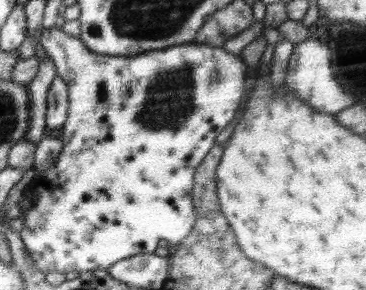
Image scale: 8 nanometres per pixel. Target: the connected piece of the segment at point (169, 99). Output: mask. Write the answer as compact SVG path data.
M55 26L43 28L39 41L47 56L53 60L57 76L69 84L69 119L61 128L60 138L63 147L56 164L40 173L35 171L33 182L29 184L25 192L25 196L34 197L34 201L32 208L22 216L24 226L22 226L20 238L26 245L26 250L29 250L34 266L43 273L61 272L66 274L70 271L82 273L98 269L106 270L115 263L130 259L132 256L154 253L158 244L161 244L160 240L168 242L172 250L177 248L196 224L196 211L194 211L194 202L191 196L196 167L204 160L208 150L214 146L218 132L226 128L226 124L230 124L236 110L240 108L240 100L244 96L244 82L247 81L244 62L238 58L238 55L234 60L234 54L230 54L222 47L196 42L165 49L159 48L158 52L148 52L148 54L133 57L98 54L86 48L84 40L80 36L70 37L63 29L58 29Z

